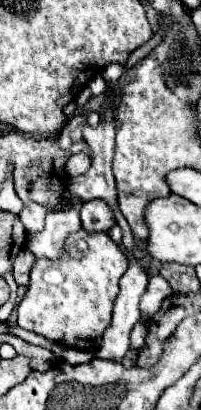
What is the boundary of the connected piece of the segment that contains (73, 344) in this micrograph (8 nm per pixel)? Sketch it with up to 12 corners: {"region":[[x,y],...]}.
{"region":[[107,232],[37,258],[19,326],[95,352],[127,264]]}

